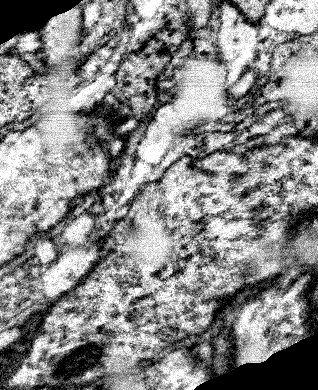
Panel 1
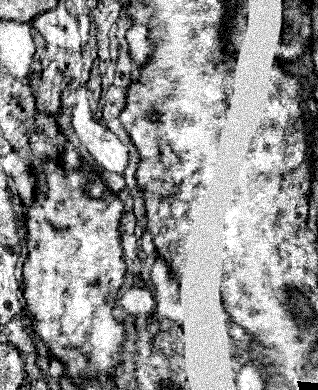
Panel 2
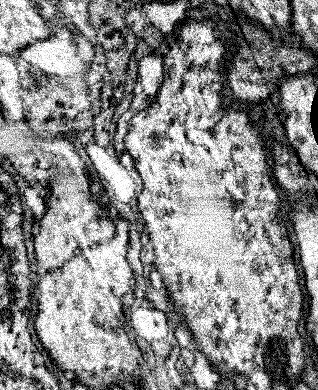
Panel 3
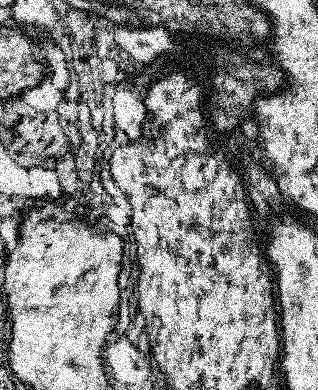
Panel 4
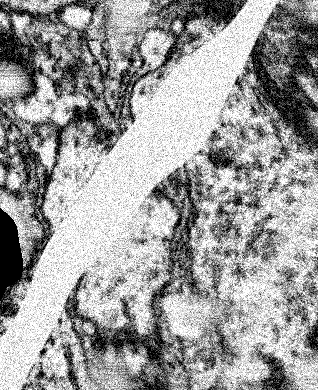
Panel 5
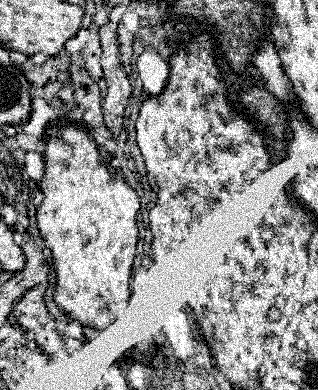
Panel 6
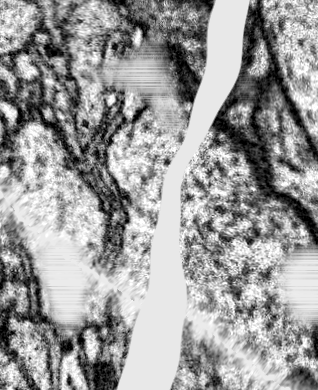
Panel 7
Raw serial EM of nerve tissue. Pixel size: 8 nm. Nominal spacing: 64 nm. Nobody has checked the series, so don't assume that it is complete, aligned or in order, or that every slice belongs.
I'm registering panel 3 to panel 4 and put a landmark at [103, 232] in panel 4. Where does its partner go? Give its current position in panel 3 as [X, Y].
[112, 210]

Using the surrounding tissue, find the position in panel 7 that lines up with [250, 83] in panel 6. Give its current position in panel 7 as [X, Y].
[244, 98]

